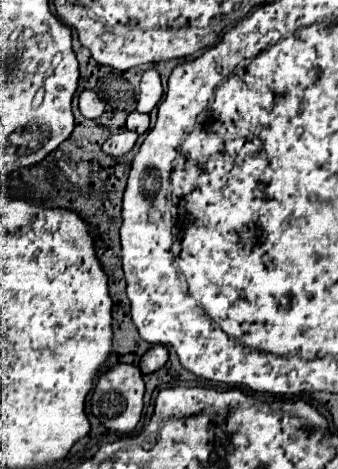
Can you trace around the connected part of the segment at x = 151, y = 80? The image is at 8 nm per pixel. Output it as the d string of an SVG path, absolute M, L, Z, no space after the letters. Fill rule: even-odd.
M150 68L144 72L142 82L140 82L140 98L138 98L138 112L148 114L162 98L162 82L160 74Z

